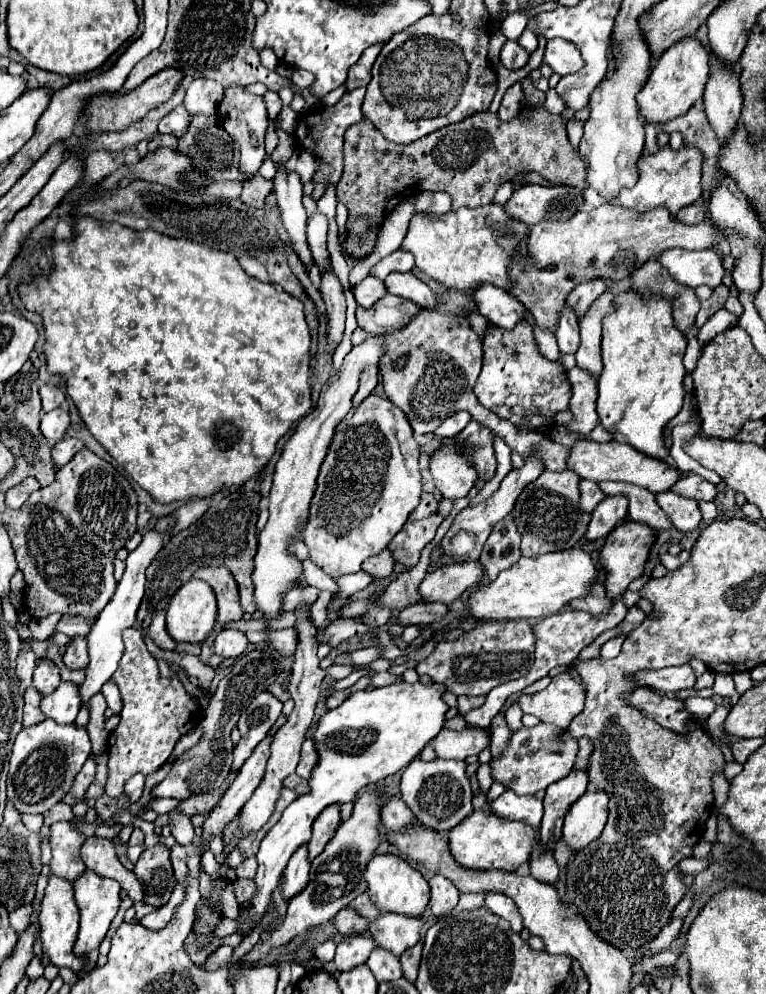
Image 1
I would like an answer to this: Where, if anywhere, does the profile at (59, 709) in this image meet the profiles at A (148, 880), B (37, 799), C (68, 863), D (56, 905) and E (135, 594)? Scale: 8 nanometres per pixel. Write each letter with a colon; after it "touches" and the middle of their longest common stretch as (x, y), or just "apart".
A: apart
B: touches (59, 722)
C: apart
D: apart
E: touches (79, 695)

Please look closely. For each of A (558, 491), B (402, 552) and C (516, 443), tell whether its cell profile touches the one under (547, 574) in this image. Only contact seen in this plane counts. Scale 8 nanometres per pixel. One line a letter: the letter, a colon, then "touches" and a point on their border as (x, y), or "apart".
A: touches (550, 552)
B: apart
C: apart

